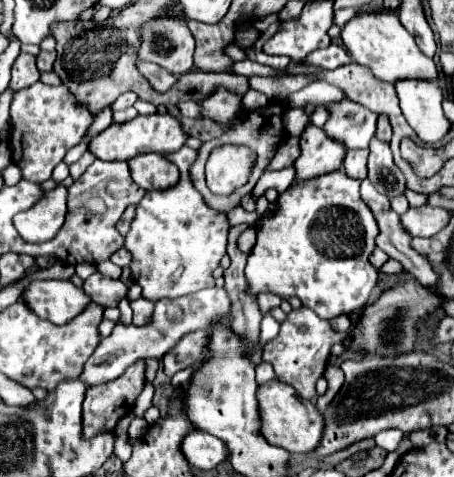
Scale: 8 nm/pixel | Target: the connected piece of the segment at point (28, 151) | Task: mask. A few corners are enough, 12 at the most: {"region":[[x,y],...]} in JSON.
{"region":[[64,85],[14,93],[8,141],[42,183],[96,115]]}

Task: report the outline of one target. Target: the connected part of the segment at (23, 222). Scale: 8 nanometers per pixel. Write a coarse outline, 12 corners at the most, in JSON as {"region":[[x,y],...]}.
{"region":[[40,199],[14,227],[28,243],[60,231],[64,199]]}

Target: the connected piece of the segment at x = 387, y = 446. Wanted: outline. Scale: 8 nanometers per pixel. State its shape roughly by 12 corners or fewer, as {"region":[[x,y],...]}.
{"region":[[382,431],[374,441],[386,453],[400,447],[402,431]]}

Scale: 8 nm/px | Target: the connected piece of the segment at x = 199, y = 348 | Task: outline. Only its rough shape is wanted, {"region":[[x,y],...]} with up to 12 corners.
{"region":[[206,331],[184,335],[164,357],[164,373],[196,365],[204,357]]}

